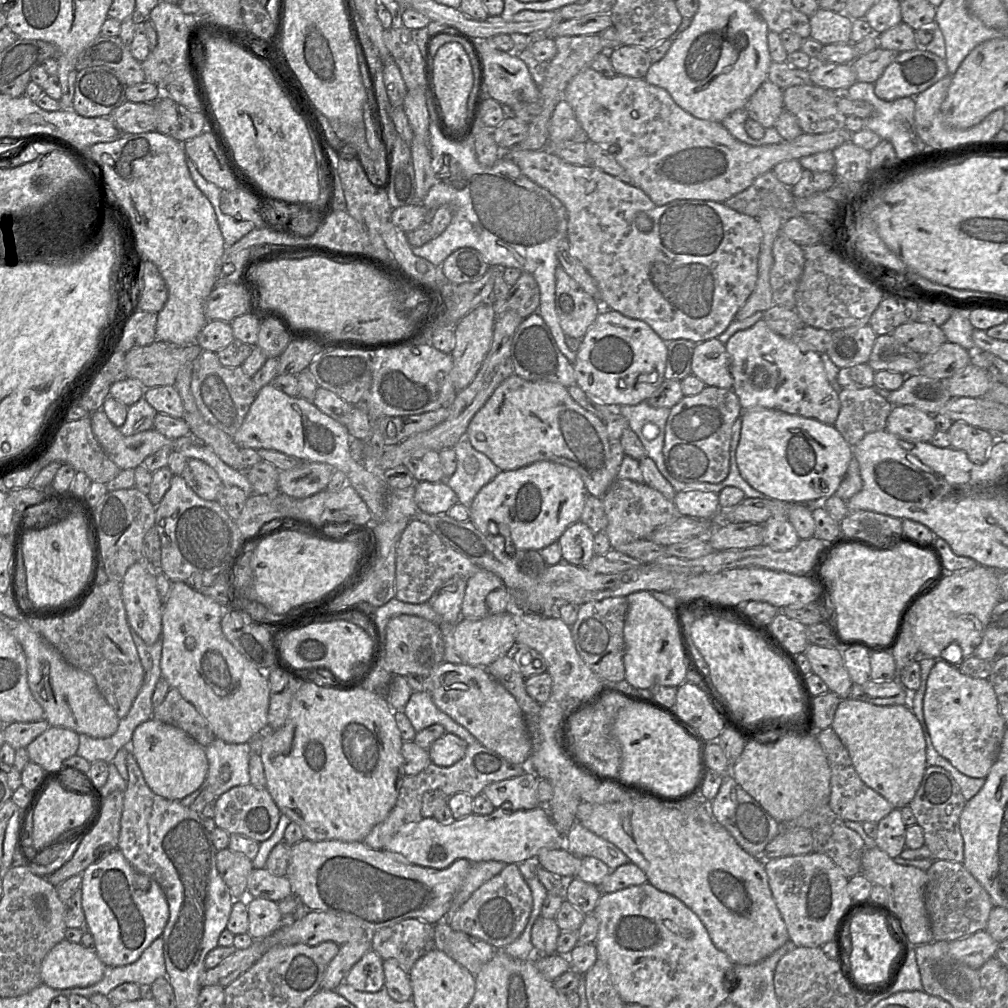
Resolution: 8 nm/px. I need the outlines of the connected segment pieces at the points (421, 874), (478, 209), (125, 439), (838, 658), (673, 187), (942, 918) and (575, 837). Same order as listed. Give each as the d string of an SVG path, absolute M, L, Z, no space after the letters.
M303 839L290 848L286 878L290 882L293 895L305 910L329 912L342 918L349 918L373 933L409 918L419 919L432 925L447 919L452 900L470 866L469 860L459 859L447 868L436 869L412 864L401 854L386 849L375 850L363 841Z
M427 103L427 107L434 184L422 204L429 210L436 210L443 204L454 205L454 216L439 236L423 246L412 247L412 252L441 267L454 251L469 247L479 251L490 267L513 267L531 274L540 289L538 314L550 328L560 351L574 364L576 353L567 345L555 305L556 268L559 265L557 248L568 233L566 207L551 192L528 178L503 152L493 166L480 164L474 147L474 135L448 136L437 124L431 105Z
M101 409L91 413L90 418L92 432L97 442L120 470L135 469L146 457L162 447L174 450L180 445L202 444L191 434L170 440L154 429L124 436Z
M809 644L803 654L810 662L812 673L825 682L829 691L841 699L849 698L853 682L844 665L842 650Z
M591 67L575 75L564 91L564 100L572 107L588 141L607 147L625 169L632 184L643 190L658 206L674 200L696 199L724 202L744 191L760 175L771 171L782 161L799 160L819 152L833 151L850 141L846 128L823 134L806 134L779 144L750 146L734 138L722 123L694 117L680 108L663 88L649 84L643 78L616 74L607 78Z
M934 860L926 874L924 903L935 941L953 941L985 930L994 905L986 890L963 863Z
M579 822L563 836L561 845L578 857L595 857L604 862L611 871L631 862L617 846L589 831Z

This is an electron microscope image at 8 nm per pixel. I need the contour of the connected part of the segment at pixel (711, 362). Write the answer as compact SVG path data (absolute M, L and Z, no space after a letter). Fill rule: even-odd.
M718 338L696 343L692 356L692 374L706 386L732 389L733 377L725 344Z

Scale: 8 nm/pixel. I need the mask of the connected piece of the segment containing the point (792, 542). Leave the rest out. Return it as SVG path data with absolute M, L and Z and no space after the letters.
M773 516L763 527L763 544L773 550L787 551L794 548L800 538L787 516Z

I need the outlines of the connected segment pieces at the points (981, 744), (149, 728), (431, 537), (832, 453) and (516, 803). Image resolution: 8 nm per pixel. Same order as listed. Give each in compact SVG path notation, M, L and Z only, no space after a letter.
M938 660L928 676L923 711L937 752L962 774L985 779L997 759L1006 730L989 680L967 676L958 666Z
M155 718L135 729L129 748L149 788L168 800L182 800L195 792L207 777L208 760L204 747L180 728Z
M412 519L396 549L395 597L405 603L422 604L453 577L469 579L480 568L446 545L433 530L419 519Z
M753 407L742 412L736 461L741 477L768 498L806 504L811 511L835 495L853 450L834 425L780 410Z
M527 769L520 776L493 782L482 794L496 808L505 810L531 810L541 806L537 798L538 778Z

